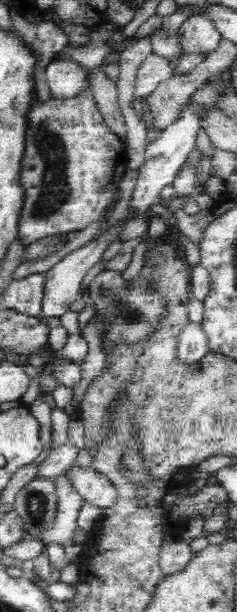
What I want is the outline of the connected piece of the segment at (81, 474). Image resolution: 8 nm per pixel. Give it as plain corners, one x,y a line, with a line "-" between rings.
71,464
61,474
69,480
71,487
85,502
104,508
114,500
113,484
107,477
97,473
97,470
93,470
91,467

